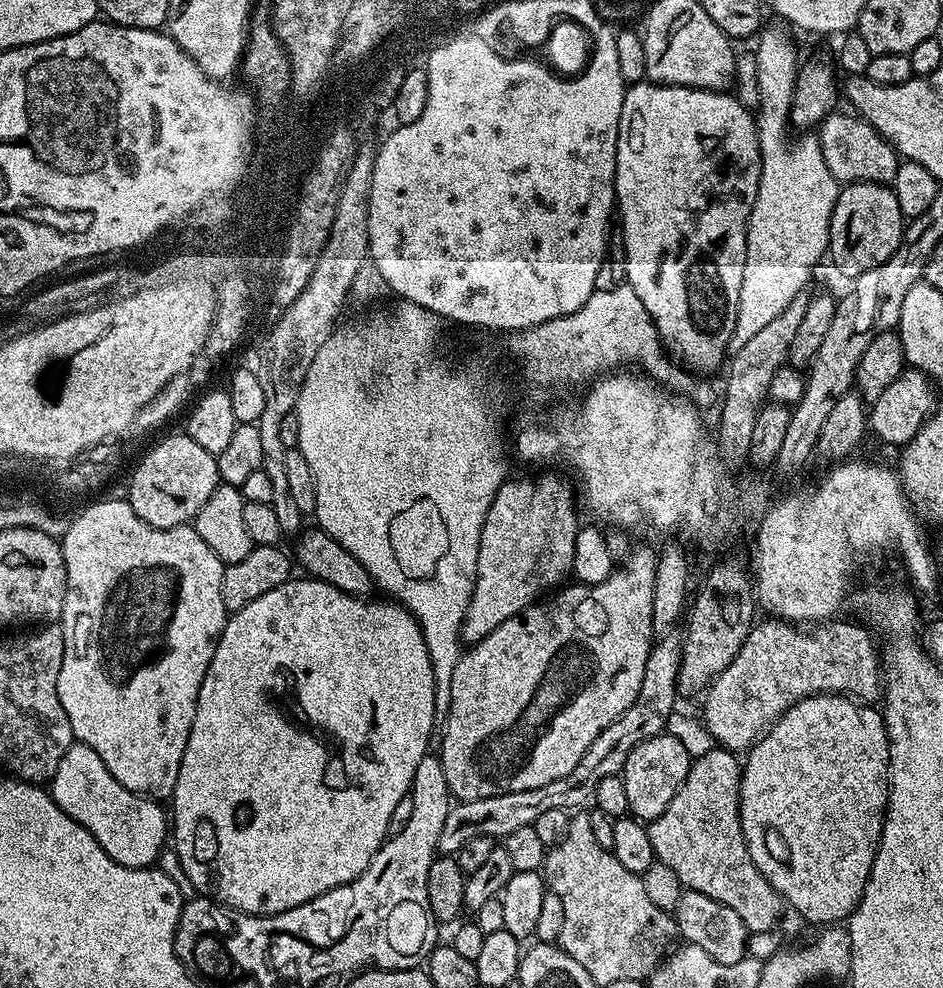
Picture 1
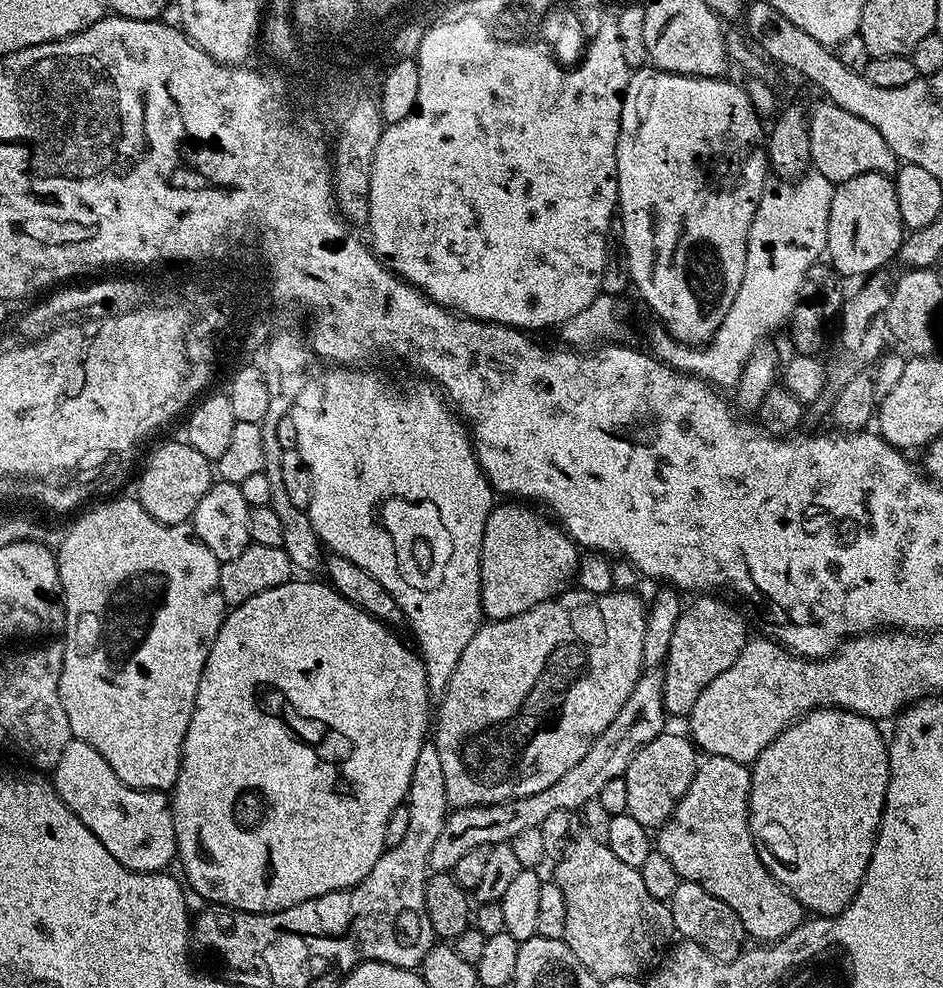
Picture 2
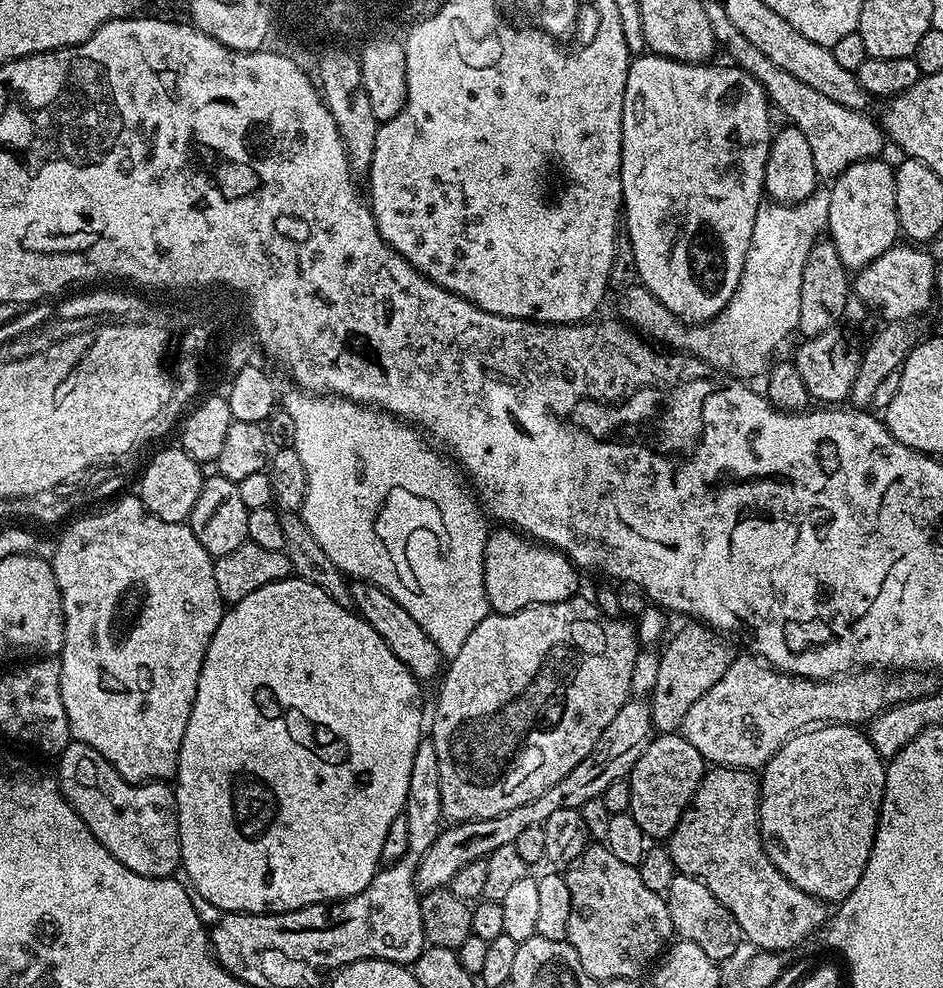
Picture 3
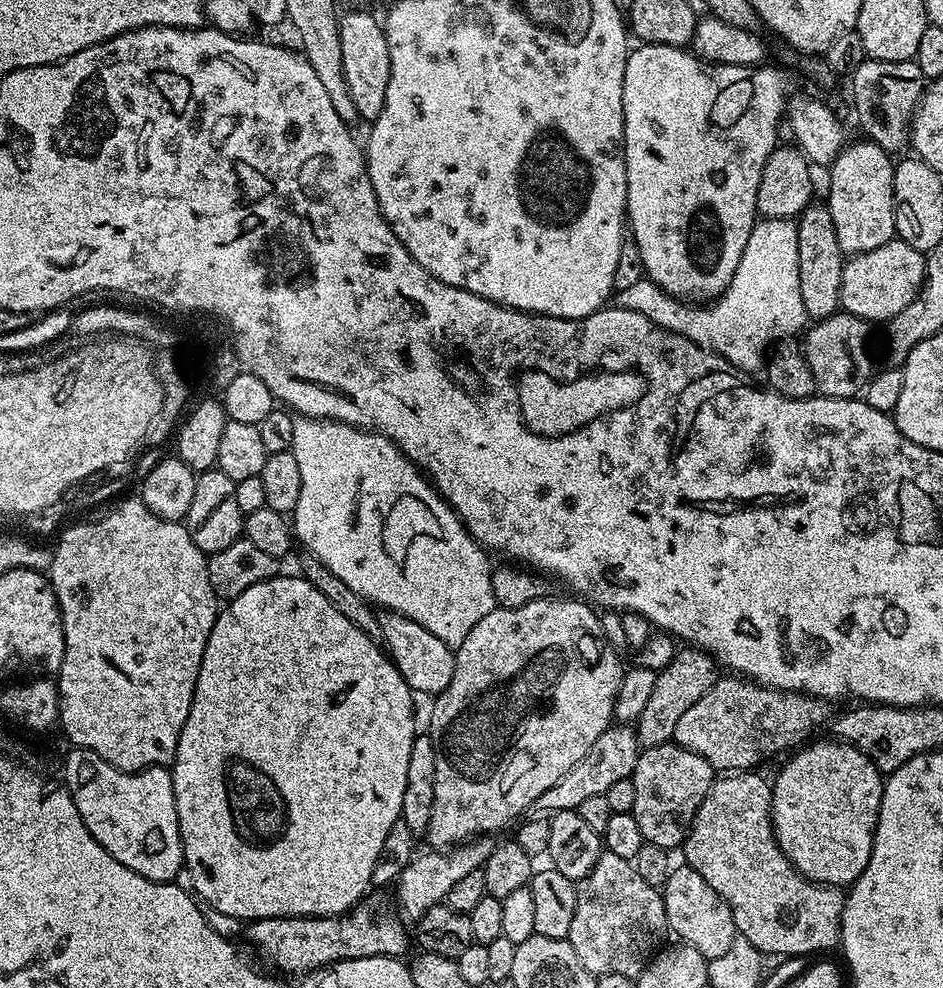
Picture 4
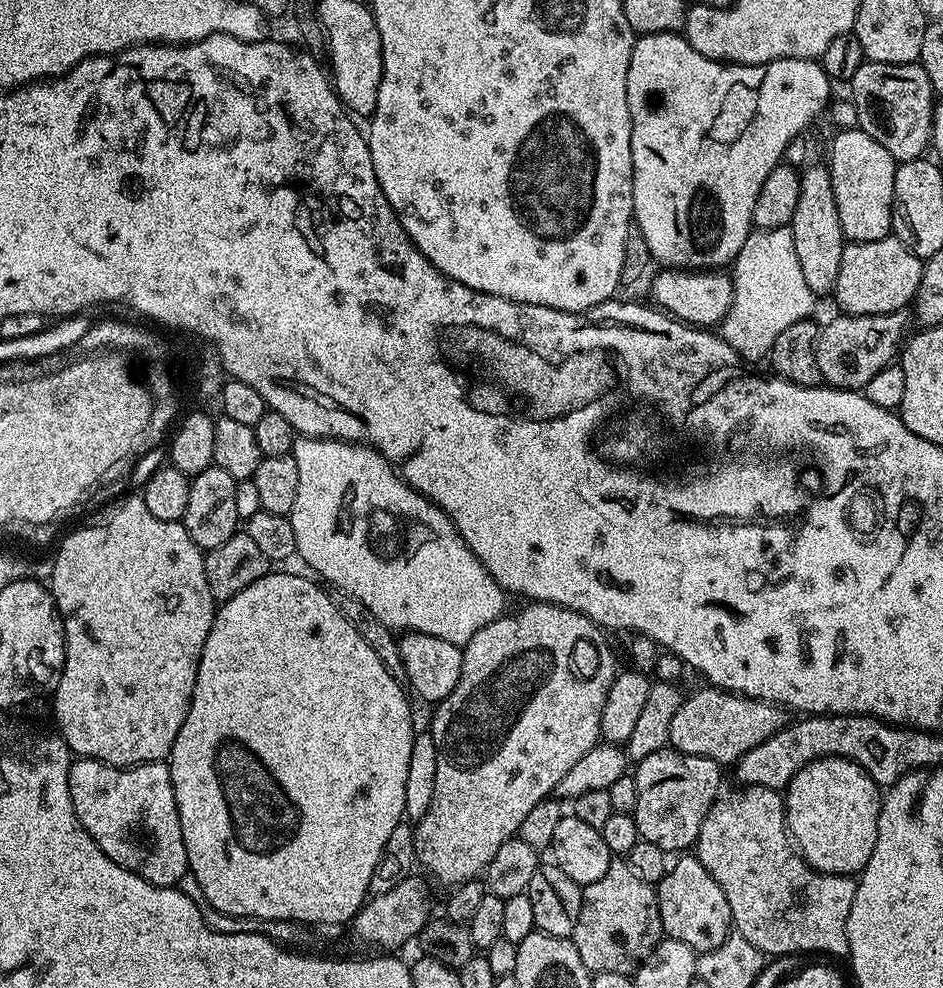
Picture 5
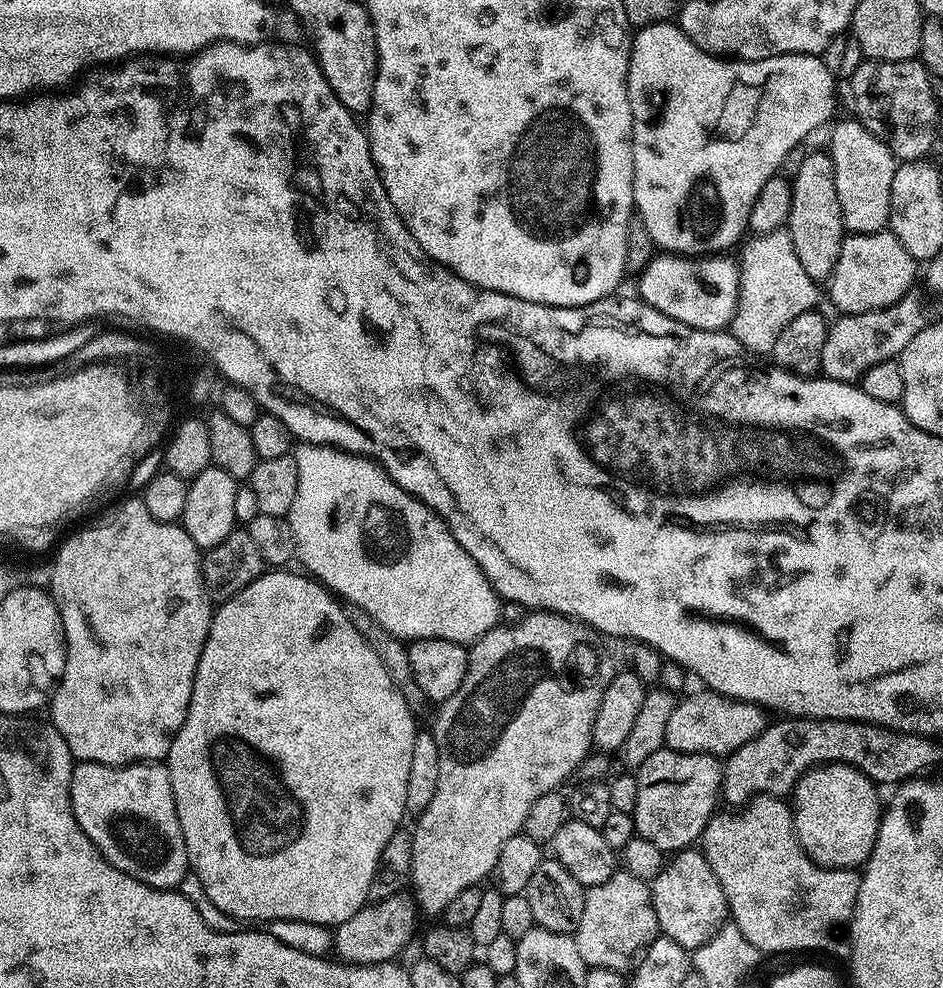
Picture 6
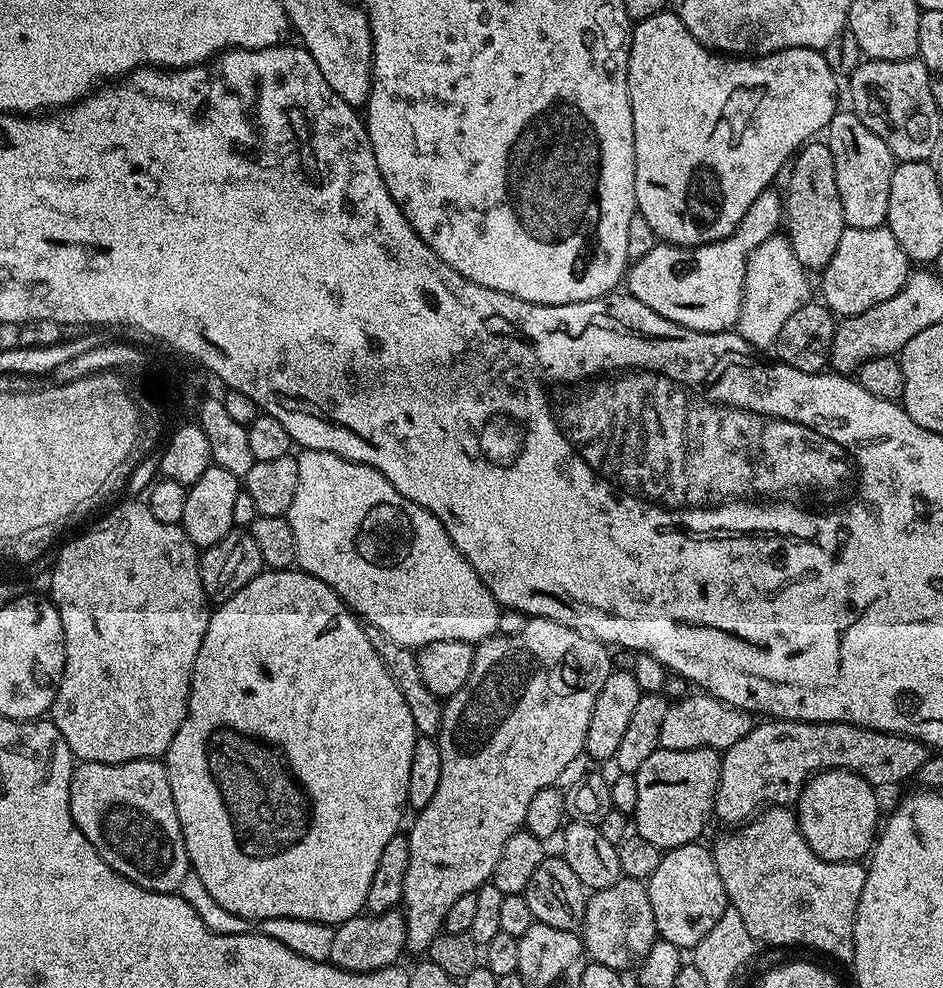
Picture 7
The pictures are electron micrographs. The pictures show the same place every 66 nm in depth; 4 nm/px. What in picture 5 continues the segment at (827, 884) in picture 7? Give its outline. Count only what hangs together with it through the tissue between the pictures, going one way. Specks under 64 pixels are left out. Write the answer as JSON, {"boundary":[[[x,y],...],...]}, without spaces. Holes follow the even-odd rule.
{"boundary":[[[749,784],[736,791],[740,792],[721,795],[714,801],[694,845],[696,859],[710,870],[730,902],[735,931],[769,957],[784,956],[787,952],[829,952],[832,956],[847,957],[848,919],[850,906],[854,906],[856,880],[817,872],[804,861],[788,834],[784,798],[777,789]]]}

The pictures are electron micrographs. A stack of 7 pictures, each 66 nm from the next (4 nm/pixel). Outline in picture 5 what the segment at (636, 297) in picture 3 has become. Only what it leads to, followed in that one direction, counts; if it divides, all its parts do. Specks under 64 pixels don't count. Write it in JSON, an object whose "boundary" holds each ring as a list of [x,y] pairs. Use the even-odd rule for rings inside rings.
{"boundary":[[[791,227],[753,230],[731,265],[730,275],[732,301],[730,310],[718,325],[718,334],[745,361],[760,360],[763,356],[765,359],[772,351],[774,338],[778,338],[782,330],[787,330],[794,326],[794,322],[802,322],[813,315],[812,307],[815,306],[818,296],[810,290],[810,286],[806,286],[806,278],[802,278],[802,266],[798,266],[798,254],[794,254]]]}

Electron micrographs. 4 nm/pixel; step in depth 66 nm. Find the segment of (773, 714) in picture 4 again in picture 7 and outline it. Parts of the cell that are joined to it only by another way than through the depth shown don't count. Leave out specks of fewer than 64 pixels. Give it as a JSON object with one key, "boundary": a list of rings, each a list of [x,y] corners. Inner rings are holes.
{"boundary":[[[695,694],[685,700],[669,703],[666,719],[662,722],[660,747],[666,750],[694,750],[695,748],[715,748],[723,750],[734,746],[741,738],[746,738],[754,726],[751,712],[743,712],[729,704],[723,704],[718,698],[707,694]]]}

